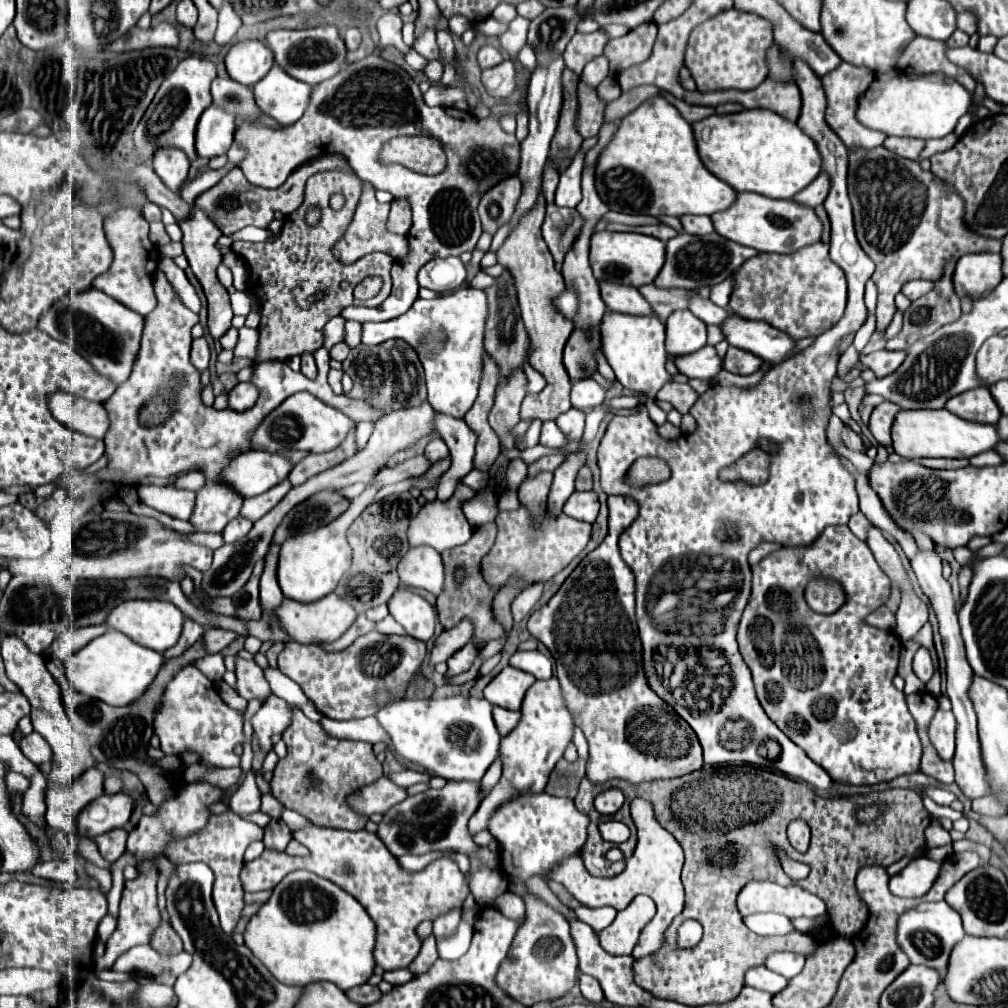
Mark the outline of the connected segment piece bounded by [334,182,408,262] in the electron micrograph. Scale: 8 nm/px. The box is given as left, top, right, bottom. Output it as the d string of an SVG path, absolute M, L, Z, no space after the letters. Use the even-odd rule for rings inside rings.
M364 184L364 192L362 192L362 198L360 198L360 204L356 208L356 214L354 214L354 222L348 226L348 232L346 232L346 238L342 238L342 242L336 244L334 248L334 254L342 260L342 262L354 262L358 260L360 256L364 254L370 254L370 252L386 252L394 258L402 258L408 254L408 242L406 242L406 236L398 236L398 234L392 234L386 230L386 220L388 220L388 210L390 210L390 204L380 204L374 196L374 188L372 184Z

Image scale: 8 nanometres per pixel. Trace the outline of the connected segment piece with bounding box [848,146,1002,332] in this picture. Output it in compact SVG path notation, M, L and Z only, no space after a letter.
M876 146L870 150L854 148L848 150L848 194L854 208L854 226L856 236L862 250L874 260L876 270L872 280L878 286L878 304L876 304L876 330L884 332L892 322L896 312L894 296L900 288L910 280L932 280L936 282L942 278L946 262L952 258L962 258L964 254L980 254L980 252L1000 252L1002 240L998 238L984 238L966 228L964 220L964 200L958 192L952 190L946 182L940 182L930 170L922 170L916 160L908 160L902 156L892 154L884 146Z

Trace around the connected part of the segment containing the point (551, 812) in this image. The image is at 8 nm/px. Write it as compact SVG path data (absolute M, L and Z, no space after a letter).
M546 792L520 794L500 804L488 820L488 832L502 844L500 870L512 878L528 880L538 874L548 878L552 866L572 854L578 854L586 842L586 826L590 818L576 810L570 798L556 798Z

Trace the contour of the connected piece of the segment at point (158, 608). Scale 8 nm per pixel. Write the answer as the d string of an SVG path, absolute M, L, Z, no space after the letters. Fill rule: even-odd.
M130 600L130 602L118 604L108 614L106 624L112 630L124 632L126 636L130 636L140 646L152 648L156 652L164 652L178 642L180 632L182 632L182 624L184 624L184 614L174 604L164 602L164 600Z

